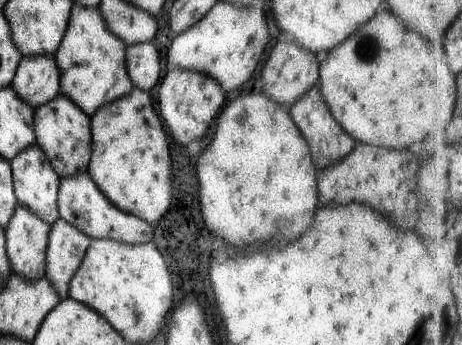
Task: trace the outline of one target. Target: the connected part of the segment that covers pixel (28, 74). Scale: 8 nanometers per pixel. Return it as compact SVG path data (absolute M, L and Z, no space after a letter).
M23 56L11 87L32 108L44 106L60 94L61 74L55 56Z

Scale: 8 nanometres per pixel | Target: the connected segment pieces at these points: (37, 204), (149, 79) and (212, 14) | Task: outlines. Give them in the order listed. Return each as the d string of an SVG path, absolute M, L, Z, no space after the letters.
M38 143L24 148L16 158L9 162L12 170L13 185L17 202L30 209L32 214L42 218L52 226L60 218L58 210L58 191L60 190L60 176L44 150L38 146Z
M152 40L127 45L126 68L134 87L152 90L158 84L162 72L162 60L156 42Z
M218 2L210 8L210 12L190 26L188 30L172 36L170 48L168 48L168 66L166 69L184 68L184 70L196 70L202 74L212 76L226 93L226 90L234 90L240 84L244 84L256 66L261 66L262 55L268 44L268 22L266 10L259 7L259 3L250 4L246 8L238 8L230 2Z

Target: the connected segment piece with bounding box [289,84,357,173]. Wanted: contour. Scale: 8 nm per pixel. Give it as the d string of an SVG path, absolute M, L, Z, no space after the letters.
M318 84L312 86L300 100L296 100L289 111L310 147L318 173L326 166L330 166L332 162L338 162L340 158L344 158L346 154L350 154L356 148L357 142L336 122L332 112L328 110L328 104L326 104L324 96L320 94Z

